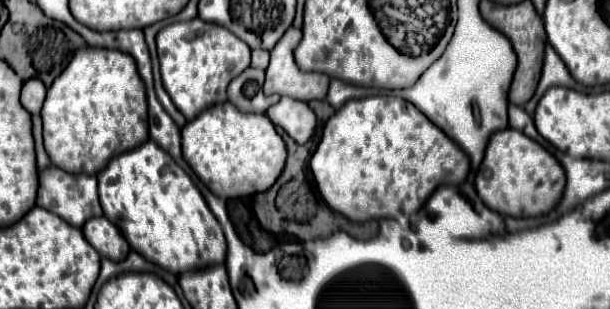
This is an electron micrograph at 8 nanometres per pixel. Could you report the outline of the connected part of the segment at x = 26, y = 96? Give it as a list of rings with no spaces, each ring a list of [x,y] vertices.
[[[29,79],[23,83],[23,91],[21,91],[21,105],[31,113],[31,115],[39,115],[41,113],[41,105],[45,101],[45,85],[43,81]]]

